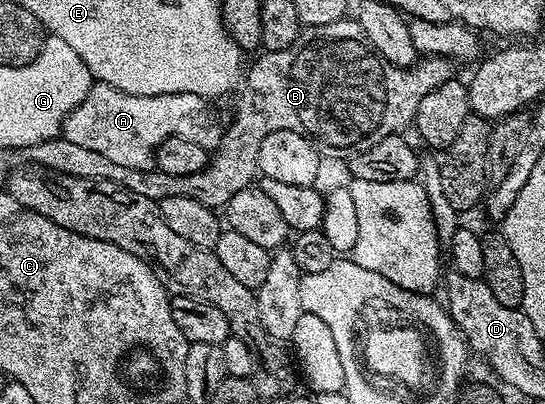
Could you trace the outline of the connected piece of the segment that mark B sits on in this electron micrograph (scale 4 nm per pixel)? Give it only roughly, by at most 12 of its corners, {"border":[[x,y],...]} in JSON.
{"border":[[358,20],[260,52],[207,168],[117,167],[61,135],[20,162],[212,207],[273,131],[350,155],[402,134],[452,62],[383,60]]}

